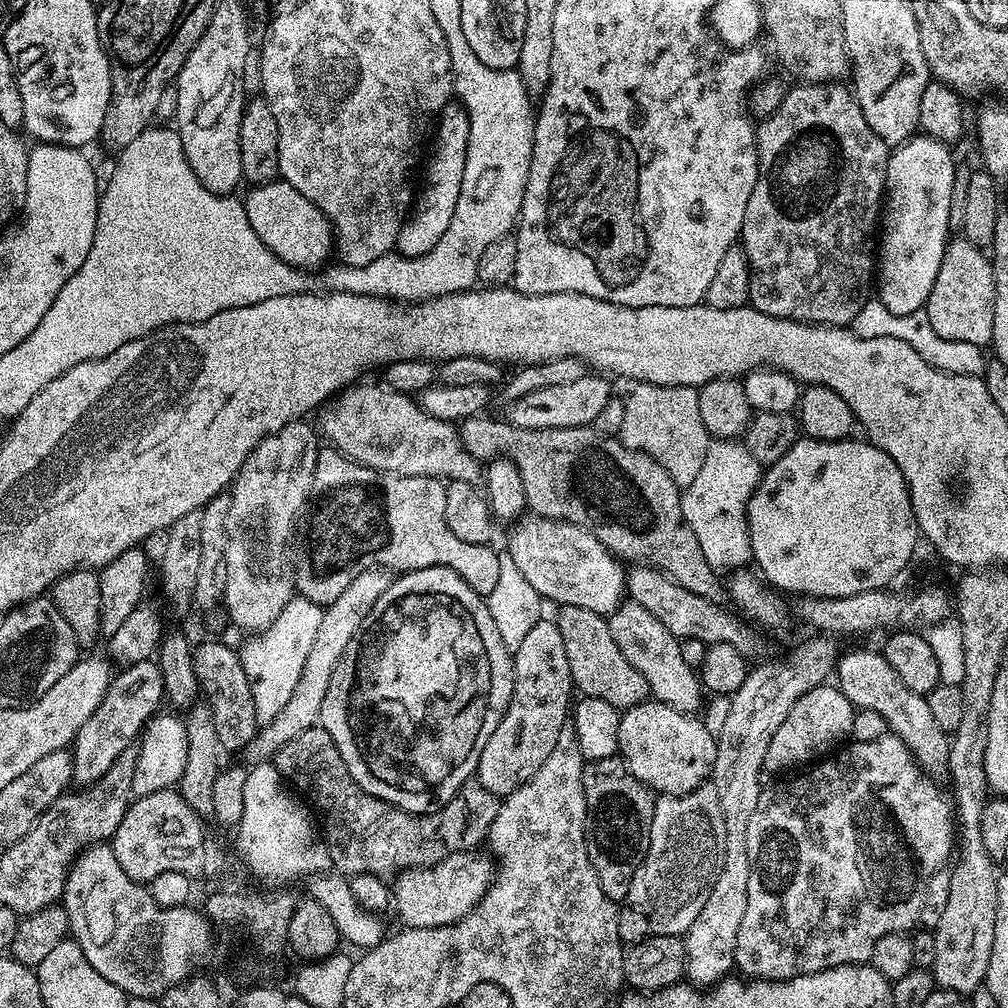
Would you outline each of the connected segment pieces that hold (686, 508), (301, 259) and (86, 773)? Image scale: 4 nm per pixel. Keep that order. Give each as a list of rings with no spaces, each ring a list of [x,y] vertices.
[[[709,439],[706,458],[694,482],[683,489],[680,505],[684,520],[694,530],[703,557],[713,566],[720,566],[728,556],[745,556],[750,552],[748,542],[748,500],[760,484],[762,465],[739,440]]]
[[[282,178],[271,180],[269,184],[257,184],[247,189],[248,197],[243,197],[244,213],[254,226],[254,234],[282,262],[293,264],[295,268],[311,270],[316,268],[334,252],[334,229],[328,219],[312,202],[306,199],[294,186]]]
[[[155,659],[127,665],[120,671],[115,673],[98,710],[86,718],[70,748],[73,777],[77,781],[81,780],[84,786],[102,778],[102,774],[110,770],[114,758],[118,758],[126,746],[137,743],[148,721],[161,711],[160,703],[163,705],[166,700],[160,665]]]

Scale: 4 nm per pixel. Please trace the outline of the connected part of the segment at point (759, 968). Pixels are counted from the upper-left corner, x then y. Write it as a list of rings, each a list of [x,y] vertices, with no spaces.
[[[889,734],[878,738],[878,742],[852,742],[844,747],[833,751],[827,758],[813,763],[807,770],[793,775],[796,776],[793,780],[784,780],[781,784],[772,784],[769,788],[767,785],[760,789],[758,806],[754,810],[754,815],[750,817],[750,826],[746,826],[750,886],[746,886],[746,914],[742,914],[742,926],[738,926],[734,961],[735,967],[741,968],[753,981],[793,980],[796,976],[814,974],[834,966],[869,963],[874,954],[874,942],[878,942],[878,938],[886,938],[886,934],[895,932],[907,933],[917,927],[928,879],[939,868],[945,867],[953,855],[953,805],[945,789],[943,792],[932,781],[935,779],[916,763],[912,751],[897,736]]]

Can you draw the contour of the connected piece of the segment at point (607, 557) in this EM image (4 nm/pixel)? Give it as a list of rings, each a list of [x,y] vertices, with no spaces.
[[[532,518],[529,521],[529,524],[519,525],[521,528],[513,534],[512,541],[506,544],[506,550],[534,590],[545,601],[553,600],[556,606],[582,606],[582,610],[594,610],[605,618],[616,612],[626,596],[626,572],[620,569],[621,561],[582,526],[561,520]]]

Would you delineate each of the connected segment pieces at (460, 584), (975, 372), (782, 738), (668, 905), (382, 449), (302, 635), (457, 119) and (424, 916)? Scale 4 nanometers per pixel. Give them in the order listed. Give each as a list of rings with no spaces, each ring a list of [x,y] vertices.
[[[423,568],[397,575],[392,584],[386,590],[373,609],[365,617],[361,628],[350,638],[349,645],[344,649],[338,664],[334,666],[333,677],[327,687],[325,701],[322,702],[320,721],[336,743],[338,754],[346,762],[346,770],[354,778],[354,782],[360,785],[362,790],[390,802],[407,812],[425,813],[431,812],[437,806],[445,804],[450,798],[454,798],[457,790],[470,779],[473,779],[478,758],[482,758],[482,749],[490,734],[498,726],[498,722],[504,717],[508,704],[512,701],[514,690],[514,674],[512,673],[513,653],[509,651],[494,626],[485,597],[477,592],[454,570],[449,568]]]
[[[870,298],[864,303],[859,314],[852,319],[850,327],[856,335],[862,338],[898,338],[902,342],[914,346],[914,350],[918,350],[918,354],[922,354],[924,361],[940,372],[953,372],[959,376],[983,377],[986,363],[985,349],[979,344],[944,340],[938,334],[934,334],[934,326],[930,326],[927,311],[921,310],[905,316],[890,314],[890,310],[886,310],[886,306],[879,298]]]
[[[821,686],[810,690],[805,696],[798,698],[798,702],[794,702],[794,706],[790,710],[790,714],[786,714],[786,720],[782,722],[782,726],[778,726],[778,730],[774,730],[774,738],[770,738],[770,746],[766,746],[765,773],[784,772],[787,768],[803,769],[805,766],[827,757],[837,745],[851,737],[856,709],[840,693],[839,687],[828,687]]]
[[[705,782],[681,796],[661,795],[656,800],[648,849],[630,882],[627,903],[634,910],[646,914],[652,935],[683,937],[690,926],[694,926],[694,918],[702,914],[702,906],[706,906],[706,898],[710,898],[710,890],[718,878],[725,854],[726,822],[722,822],[722,806],[718,802],[718,790],[713,784]]]
[[[383,383],[362,384],[356,387],[349,387],[335,401],[337,404],[333,406],[332,413],[324,420],[324,432],[332,439],[329,440],[331,447],[335,448],[340,455],[355,460],[365,468],[391,472],[394,476],[434,476],[451,482],[453,480],[475,481],[481,475],[481,465],[465,451],[455,423],[426,414],[413,397],[403,396],[402,393],[395,392]]]
[[[299,594],[278,614],[278,618],[261,634],[255,635],[245,648],[239,649],[240,661],[246,670],[246,678],[250,678],[250,694],[254,694],[254,714],[257,725],[263,726],[274,722],[281,714],[283,706],[294,693],[302,677],[302,668],[309,657],[310,648],[317,637],[318,626],[321,625],[324,608],[310,602]]]
[[[449,102],[447,106],[445,106],[444,111],[439,113],[438,119],[434,125],[434,135],[430,140],[430,148],[432,144],[432,157],[427,157],[426,163],[423,165],[422,173],[424,172],[424,189],[419,189],[418,195],[414,200],[414,207],[408,217],[407,220],[404,221],[404,225],[402,226],[402,230],[398,234],[398,238],[396,239],[396,247],[395,251],[399,253],[401,256],[405,256],[406,258],[418,258],[422,254],[427,254],[430,249],[435,246],[438,242],[438,238],[442,238],[442,234],[446,234],[446,230],[450,227],[450,218],[454,218],[454,210],[458,207],[458,194],[462,194],[462,174],[466,174],[466,146],[468,145],[468,138],[470,136],[469,130],[469,122],[468,122],[468,111],[465,110],[459,103]]]
[[[476,850],[455,852],[430,868],[412,868],[401,873],[394,882],[394,908],[396,904],[401,925],[404,928],[437,928],[458,922],[471,912],[494,881],[493,861],[478,853]]]

